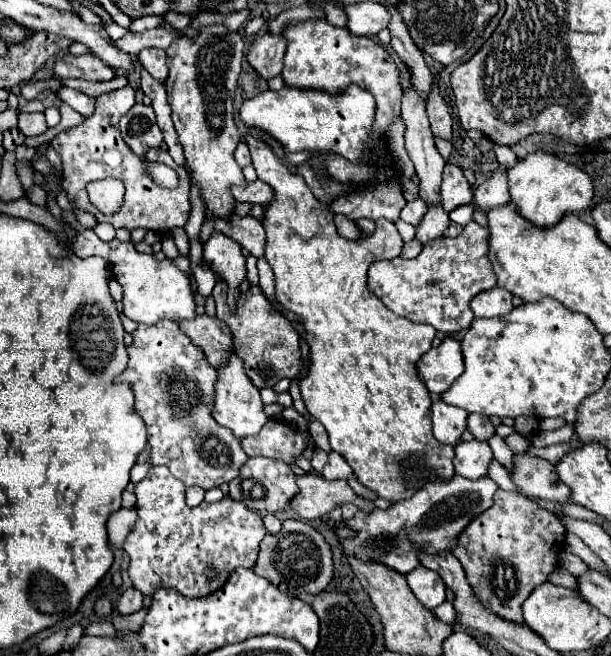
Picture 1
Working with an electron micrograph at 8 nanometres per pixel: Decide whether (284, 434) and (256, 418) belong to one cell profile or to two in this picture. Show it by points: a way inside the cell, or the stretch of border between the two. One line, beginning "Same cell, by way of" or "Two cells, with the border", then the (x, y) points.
Two cells, with the border (241, 441), (244, 438), (254, 437), (258, 434), (266, 425), (269, 417)

